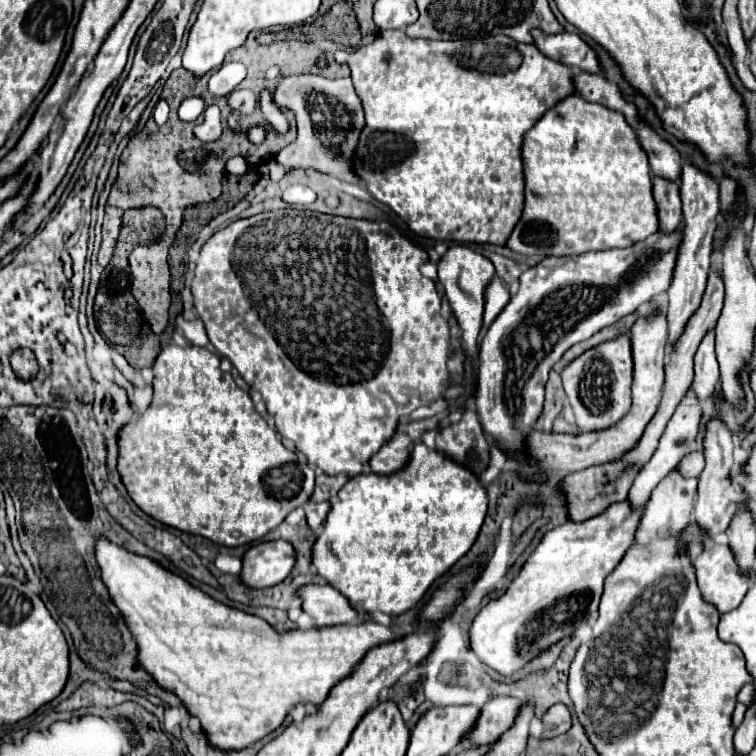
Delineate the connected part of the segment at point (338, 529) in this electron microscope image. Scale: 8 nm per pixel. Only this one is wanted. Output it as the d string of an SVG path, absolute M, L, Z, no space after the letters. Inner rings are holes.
M418 442L406 462L404 468L392 472L392 474L374 474L374 472L364 472L364 474L358 474L358 476L352 476L344 488L338 492L338 500L332 504L330 508L330 514L326 518L326 524L324 524L324 532L318 536L316 544L314 544L314 554L312 554L312 564L316 566L318 574L328 580L336 590L340 590L348 600L352 600L352 604L358 604L362 602L364 610L366 612L384 612L388 616L398 616L410 608L414 608L422 596L426 594L426 590L432 586L432 582L436 578L440 578L456 560L460 560L474 544L478 532L480 532L480 526L484 522L484 516L486 516L486 508L488 508L488 494L486 494L486 488L482 486L480 478L466 466L454 462L452 458L448 458L446 454L438 452L438 450L430 450L426 448L422 442Z

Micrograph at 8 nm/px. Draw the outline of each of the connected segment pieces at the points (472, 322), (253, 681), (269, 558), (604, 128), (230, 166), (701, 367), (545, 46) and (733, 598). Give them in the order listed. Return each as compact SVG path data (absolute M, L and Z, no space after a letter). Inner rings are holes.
M450 246L442 256L442 260L438 262L438 280L446 288L446 298L462 330L464 344L466 344L466 330L480 330L484 312L484 288L492 276L494 276L492 262L486 256L470 250L468 246Z
M108 540L96 542L96 560L114 604L122 610L122 616L138 642L140 666L146 668L146 672L150 672L162 688L178 694L190 714L202 722L208 740L216 748L246 748L276 730L292 704L298 704L300 700L312 704L324 702L330 688L348 676L372 646L398 638L398 634L394 634L388 626L376 622L290 630L280 636L266 620L212 600L150 558L126 552Z
M272 540L252 546L244 558L242 582L250 588L270 588L280 584L296 564L296 550L286 540Z
M578 94L566 96L546 110L534 128L524 134L520 150L524 164L524 208L506 242L510 250L526 256L578 256L598 250L628 248L658 230L648 156L620 112L598 102L586 102Z
M230 158L228 164L226 164L226 170L228 170L228 174L242 178L242 176L248 174L248 164L246 164L244 158Z
M708 332L708 336L702 340L696 356L694 356L694 380L690 384L690 390L694 392L696 400L704 400L714 392L714 386L720 378L718 360L714 354L714 334Z
M540 28L532 30L534 46L554 58L556 62L562 62L574 70L584 70L584 72L600 72L598 60L594 50L576 34L560 32L560 34L546 34Z
M726 544L706 548L706 552L692 560L692 564L696 568L698 588L704 602L712 604L720 614L740 606L748 592L748 580L738 572L734 556Z

